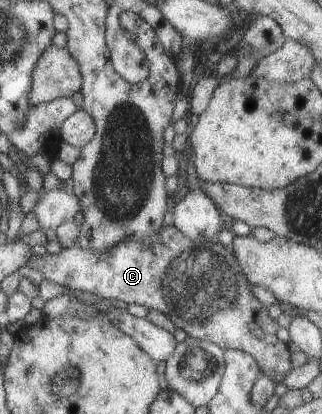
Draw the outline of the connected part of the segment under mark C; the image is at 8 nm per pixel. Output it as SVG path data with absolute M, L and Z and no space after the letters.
M162 225L151 238L130 238L101 252L76 245L71 248L61 247L53 255L46 255L44 252L35 257L31 254L25 265L38 268L42 277L66 286L71 291L86 291L102 298L118 299L127 304L137 303L148 310L159 311L167 315L176 329L182 329L188 337L210 342L223 350L238 350L251 355L258 364L260 373L275 384L280 383L291 368L288 348L276 338L276 330L279 329L277 321L268 316L268 307L252 295L252 285L239 268L232 249L223 247L218 241L196 243L173 225Z

